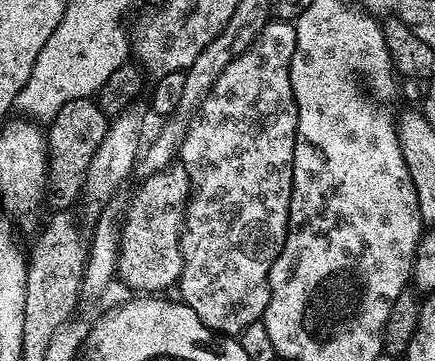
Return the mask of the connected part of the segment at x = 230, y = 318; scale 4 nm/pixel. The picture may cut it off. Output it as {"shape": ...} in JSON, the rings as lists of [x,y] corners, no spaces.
{"shape":[[[279,19],[269,20],[261,29],[251,47],[242,51],[218,75],[212,89],[204,96],[204,100],[196,106],[188,121],[188,129],[184,132],[184,138],[178,150],[178,161],[186,167],[190,192],[188,205],[184,209],[184,228],[180,231],[180,250],[182,251],[182,271],[178,286],[180,288],[180,300],[192,308],[206,323],[206,327],[214,333],[221,335],[239,335],[250,327],[250,323],[263,318],[268,300],[270,299],[270,271],[282,251],[282,247],[288,238],[288,212],[290,211],[290,199],[292,198],[292,176],[294,175],[294,147],[296,146],[296,132],[298,131],[298,107],[294,99],[294,91],[290,83],[290,63],[294,59],[296,50],[296,27],[293,22]]]}

